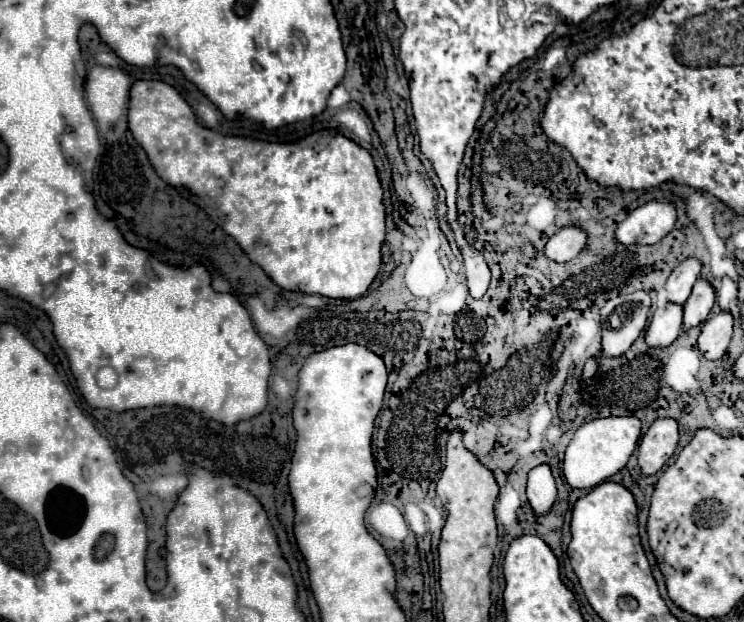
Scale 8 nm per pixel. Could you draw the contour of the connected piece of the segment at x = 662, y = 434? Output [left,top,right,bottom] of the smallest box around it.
[638,417,678,475]

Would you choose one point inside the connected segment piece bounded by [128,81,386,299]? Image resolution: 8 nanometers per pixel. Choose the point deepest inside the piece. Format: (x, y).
(310, 213)

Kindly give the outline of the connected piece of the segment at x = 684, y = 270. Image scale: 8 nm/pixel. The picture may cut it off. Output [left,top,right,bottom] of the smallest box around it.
[666,257,702,303]

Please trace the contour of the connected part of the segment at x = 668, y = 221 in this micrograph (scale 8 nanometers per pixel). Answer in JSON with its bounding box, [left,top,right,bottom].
[616,199,676,245]

